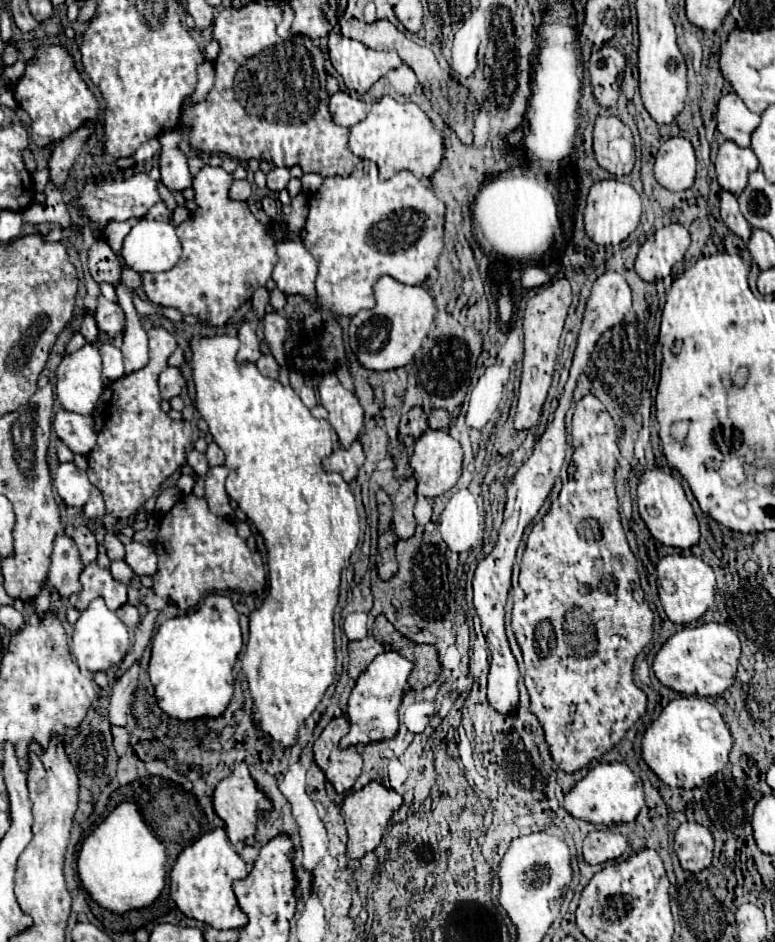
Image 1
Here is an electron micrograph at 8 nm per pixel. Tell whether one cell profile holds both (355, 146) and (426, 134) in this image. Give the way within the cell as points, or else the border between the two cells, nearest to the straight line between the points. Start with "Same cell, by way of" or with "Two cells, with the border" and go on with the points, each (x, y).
Same cell, by way of (390, 134)

